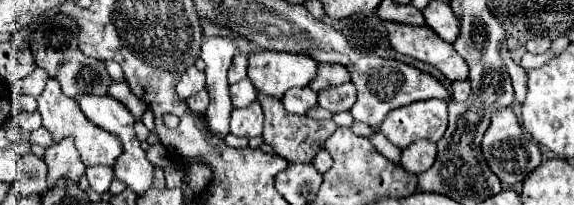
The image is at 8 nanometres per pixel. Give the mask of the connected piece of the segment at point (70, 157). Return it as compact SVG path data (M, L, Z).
M62 139L62 143L48 145L44 161L48 165L48 187L54 187L56 181L62 177L78 181L86 169L82 163L76 163L74 139Z

